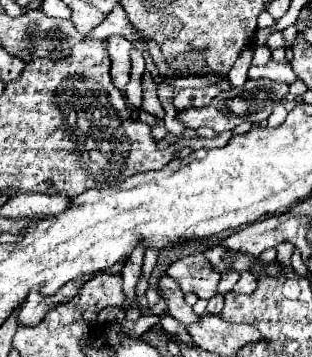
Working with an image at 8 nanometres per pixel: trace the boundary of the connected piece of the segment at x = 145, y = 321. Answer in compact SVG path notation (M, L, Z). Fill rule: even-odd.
M161 315L141 316L135 321L123 320L123 327L131 330L138 336L142 336L146 331L151 329L155 324L161 321Z

